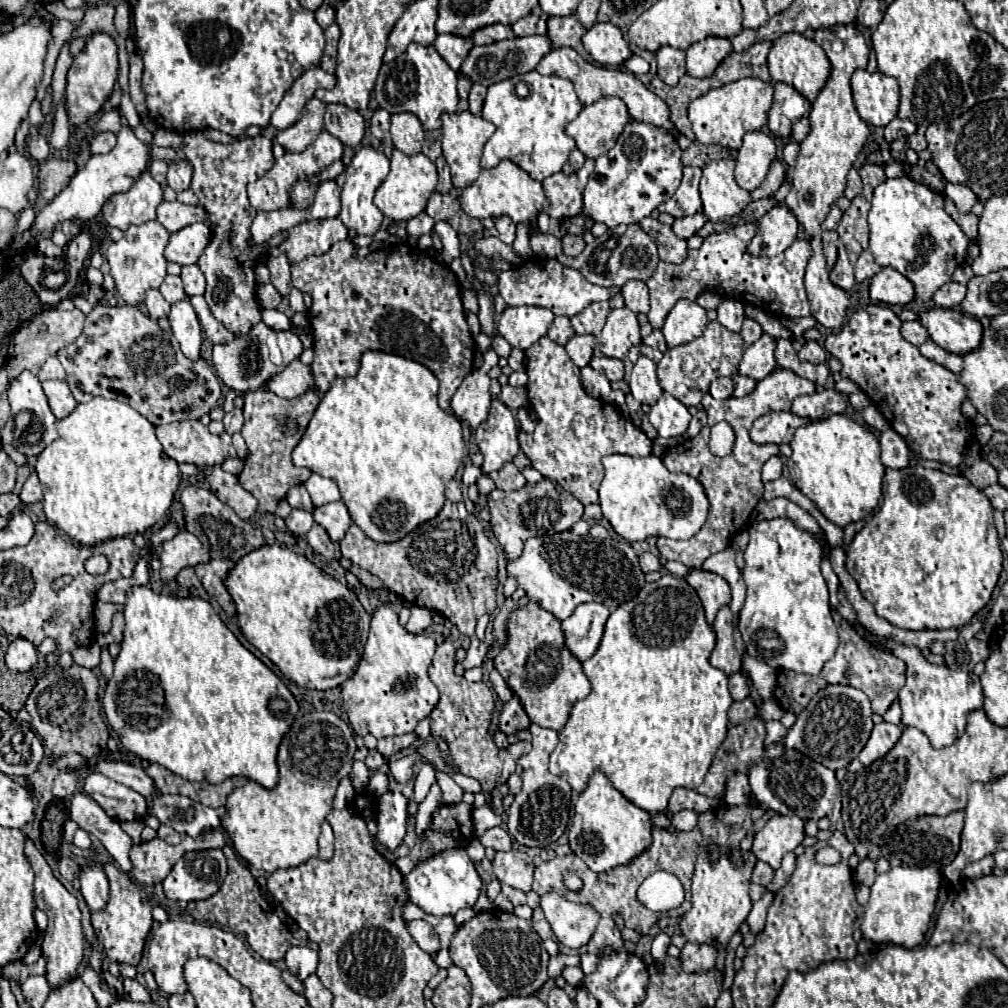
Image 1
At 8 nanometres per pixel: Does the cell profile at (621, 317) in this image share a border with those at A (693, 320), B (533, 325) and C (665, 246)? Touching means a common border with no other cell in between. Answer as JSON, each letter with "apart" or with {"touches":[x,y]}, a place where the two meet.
{"A":"apart","B":"apart","C":"apart"}

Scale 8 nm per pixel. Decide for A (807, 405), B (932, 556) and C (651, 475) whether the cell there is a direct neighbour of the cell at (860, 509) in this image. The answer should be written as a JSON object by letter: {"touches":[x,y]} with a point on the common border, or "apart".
{"A":{"touches":[831,415]},"B":{"touches":[882,493]},"C":"apart"}

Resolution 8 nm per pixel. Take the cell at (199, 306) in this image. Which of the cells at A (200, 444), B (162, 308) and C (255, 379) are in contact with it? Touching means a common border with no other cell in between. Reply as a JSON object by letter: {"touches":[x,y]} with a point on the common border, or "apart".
{"A":"apart","B":"apart","C":{"touches":[223,343]}}

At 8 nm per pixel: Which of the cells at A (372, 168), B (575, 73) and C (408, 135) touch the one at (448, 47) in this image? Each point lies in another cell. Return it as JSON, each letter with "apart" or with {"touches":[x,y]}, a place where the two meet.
{"A":"apart","B":"apart","C":"apart"}

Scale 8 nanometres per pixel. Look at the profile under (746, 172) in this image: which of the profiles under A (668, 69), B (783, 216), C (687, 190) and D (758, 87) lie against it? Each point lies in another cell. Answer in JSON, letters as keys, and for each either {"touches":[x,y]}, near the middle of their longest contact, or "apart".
{"A":"apart","B":"apart","C":"apart","D":{"touches":[746,133]}}

